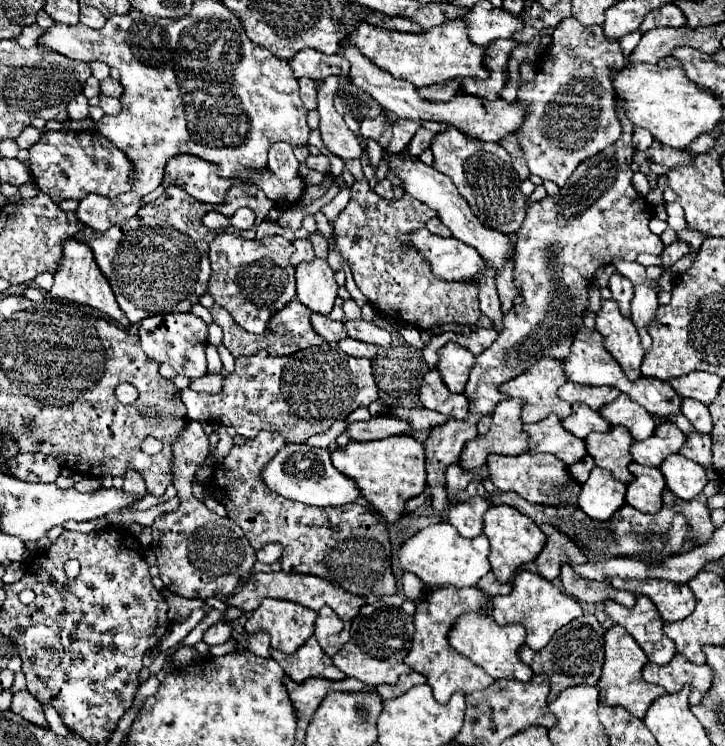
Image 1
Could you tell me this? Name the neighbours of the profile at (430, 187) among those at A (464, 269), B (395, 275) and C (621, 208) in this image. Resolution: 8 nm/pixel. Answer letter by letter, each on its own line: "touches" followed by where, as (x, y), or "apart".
A: touches (472, 247)
B: touches (421, 201)
C: touches (515, 253)

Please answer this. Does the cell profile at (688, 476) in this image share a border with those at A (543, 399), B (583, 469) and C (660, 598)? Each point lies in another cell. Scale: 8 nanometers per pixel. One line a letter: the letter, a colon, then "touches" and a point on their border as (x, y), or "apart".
A: apart
B: apart
C: apart

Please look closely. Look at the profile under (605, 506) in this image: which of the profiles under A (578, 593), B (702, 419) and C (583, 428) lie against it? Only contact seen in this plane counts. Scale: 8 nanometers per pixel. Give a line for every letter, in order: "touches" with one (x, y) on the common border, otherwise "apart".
A: apart
B: apart
C: apart

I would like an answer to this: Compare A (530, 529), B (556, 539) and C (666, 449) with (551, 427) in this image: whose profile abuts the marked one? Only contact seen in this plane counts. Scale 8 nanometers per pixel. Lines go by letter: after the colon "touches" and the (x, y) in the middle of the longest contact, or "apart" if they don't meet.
A: apart
B: apart
C: apart

